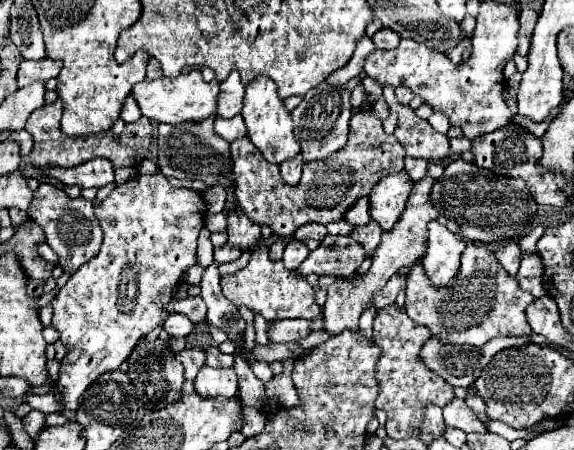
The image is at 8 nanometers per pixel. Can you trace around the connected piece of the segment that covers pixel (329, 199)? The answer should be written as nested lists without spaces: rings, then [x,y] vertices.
[[[360,112],[352,116],[348,142],[344,144],[344,148],[324,160],[308,162],[296,186],[284,184],[284,180],[280,180],[278,166],[268,164],[248,138],[234,140],[230,152],[234,162],[232,178],[236,184],[236,200],[242,206],[242,212],[254,224],[270,226],[270,230],[282,238],[290,238],[300,226],[308,222],[328,224],[340,220],[344,212],[354,204],[354,200],[370,194],[372,186],[380,178],[402,170],[402,160],[406,156],[396,136],[384,134],[382,122],[374,118],[372,112]]]

